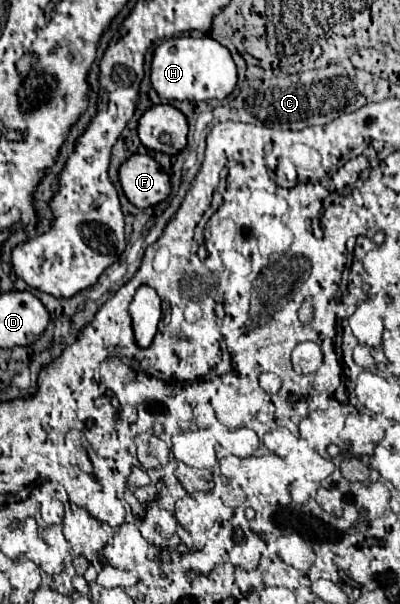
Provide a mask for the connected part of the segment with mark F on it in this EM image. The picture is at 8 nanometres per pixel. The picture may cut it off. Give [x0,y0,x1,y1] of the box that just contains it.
[119,153,171,209]

